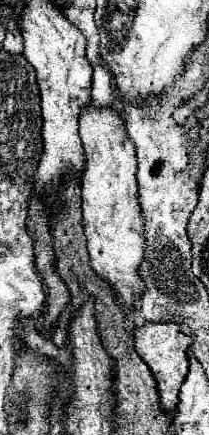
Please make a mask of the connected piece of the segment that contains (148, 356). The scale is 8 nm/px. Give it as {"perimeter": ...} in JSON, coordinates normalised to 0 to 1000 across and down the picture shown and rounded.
{"perimeter":[[[694,745],[646,763],[646,805],[713,841],[761,901],[761,924],[780,943],[837,943],[856,924],[856,892],[895,869],[904,828],[895,805],[923,791],[923,763],[885,745]]]}

